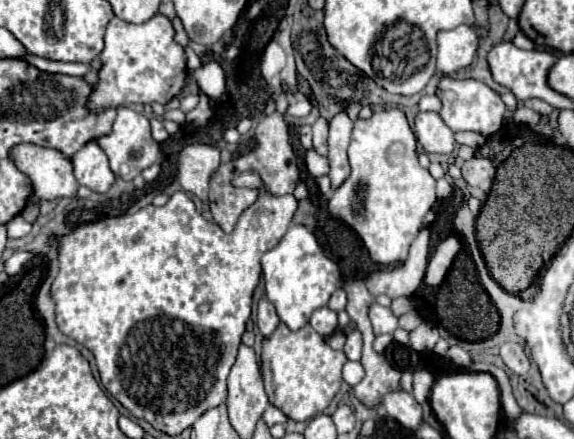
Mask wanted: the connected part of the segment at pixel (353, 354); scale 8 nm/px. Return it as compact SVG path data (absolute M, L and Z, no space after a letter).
M353 331L347 335L347 343L345 343L345 355L349 361L359 361L361 359L361 333Z

